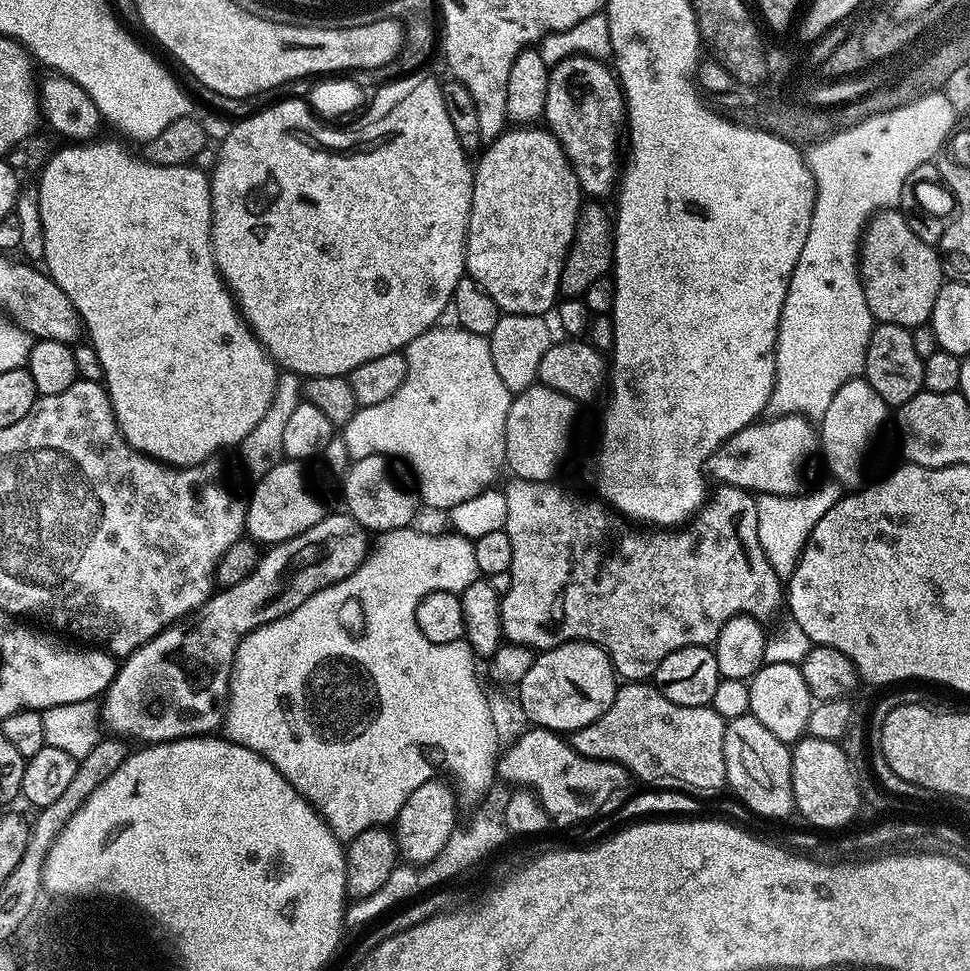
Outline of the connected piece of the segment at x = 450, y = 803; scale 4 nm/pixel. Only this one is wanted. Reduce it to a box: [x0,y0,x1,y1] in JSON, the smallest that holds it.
[394,778,458,866]

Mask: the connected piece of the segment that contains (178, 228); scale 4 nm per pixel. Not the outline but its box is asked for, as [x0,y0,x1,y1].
[35,142,278,468]

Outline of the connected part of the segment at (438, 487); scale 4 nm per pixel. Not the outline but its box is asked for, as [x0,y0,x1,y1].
[342,326,513,510]

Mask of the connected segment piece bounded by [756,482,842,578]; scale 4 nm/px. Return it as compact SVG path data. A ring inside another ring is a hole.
M835 482L827 483L821 488L814 489L813 492L801 491L799 494L790 496L767 494L756 496L758 538L762 542L762 550L770 562L770 566L776 571L777 576L787 578L794 574L796 563L800 561L800 555L804 553L804 547L808 545L808 539L814 526L818 526L822 514L826 514L826 510L830 510L830 506L834 506L840 499L841 485Z

